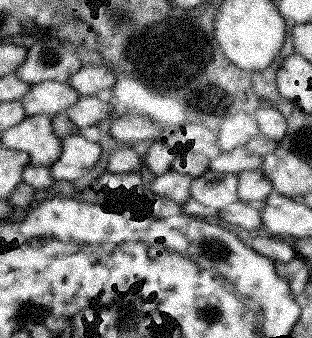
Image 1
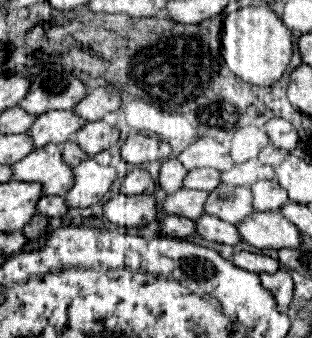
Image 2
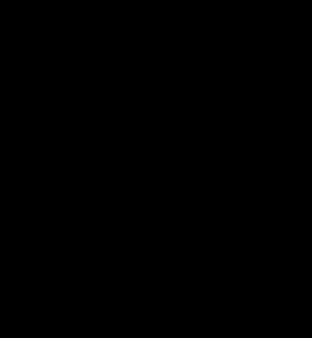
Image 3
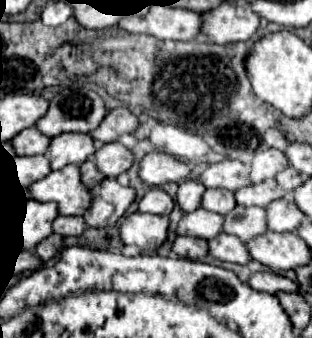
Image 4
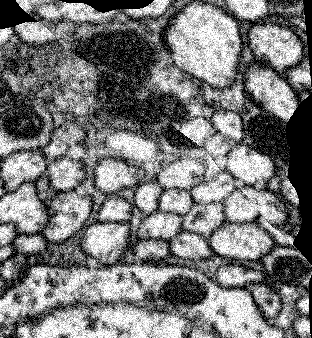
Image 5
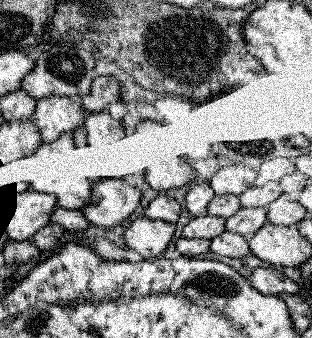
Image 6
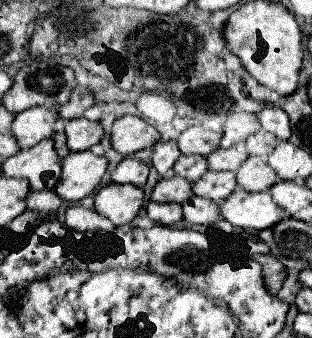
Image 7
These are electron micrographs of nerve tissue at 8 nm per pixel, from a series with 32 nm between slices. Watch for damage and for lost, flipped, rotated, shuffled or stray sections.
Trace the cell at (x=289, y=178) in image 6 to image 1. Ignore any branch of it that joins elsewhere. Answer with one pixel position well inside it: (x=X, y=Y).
(x=263, y=146)

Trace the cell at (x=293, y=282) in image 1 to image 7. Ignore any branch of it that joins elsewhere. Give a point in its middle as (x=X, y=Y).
(x=275, y=274)

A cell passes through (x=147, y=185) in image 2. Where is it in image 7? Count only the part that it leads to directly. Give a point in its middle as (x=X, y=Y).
(x=130, y=171)

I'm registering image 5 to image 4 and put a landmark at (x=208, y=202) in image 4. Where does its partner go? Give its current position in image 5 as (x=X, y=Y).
(x=168, y=204)

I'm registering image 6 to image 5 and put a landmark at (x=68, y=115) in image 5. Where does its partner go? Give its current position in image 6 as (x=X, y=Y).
(x=113, y=65)

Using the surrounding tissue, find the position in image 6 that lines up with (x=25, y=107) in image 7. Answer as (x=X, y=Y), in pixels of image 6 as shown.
(x=42, y=93)

